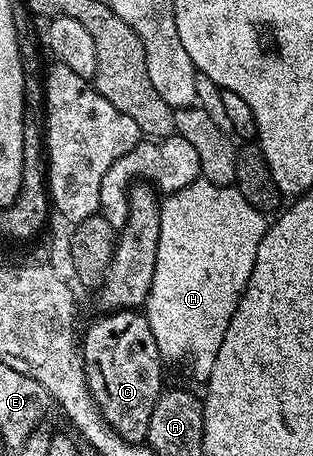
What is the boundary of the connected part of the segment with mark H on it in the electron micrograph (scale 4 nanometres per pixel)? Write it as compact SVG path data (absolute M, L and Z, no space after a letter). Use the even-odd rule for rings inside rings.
M206 179L189 183L181 191L170 194L160 204L159 214L161 231L157 239L157 263L153 267L153 283L145 302L149 331L153 331L153 339L157 339L164 362L184 361L199 383L205 383L213 371L217 351L221 351L225 331L249 283L249 275L253 275L257 247L261 247L261 239L267 234L269 221L239 194L238 189L214 185Z

